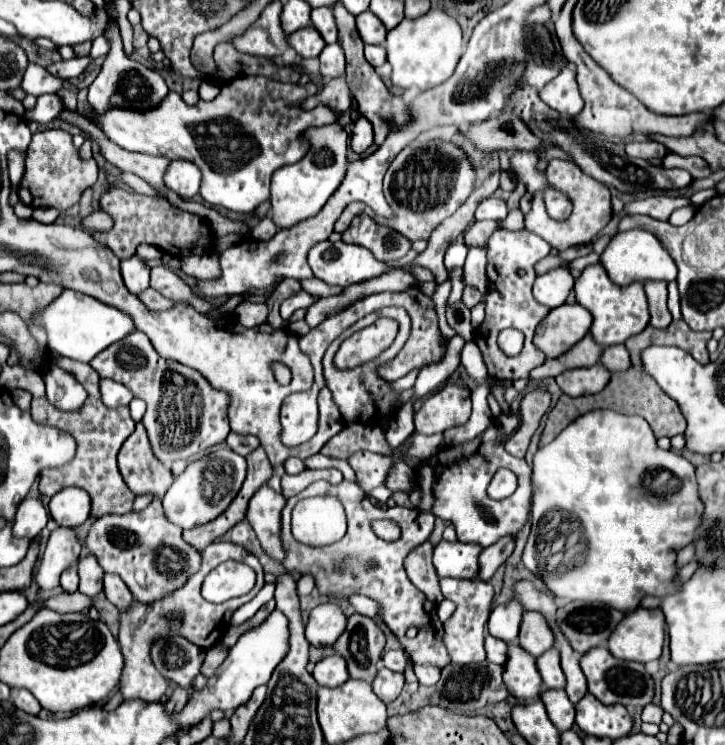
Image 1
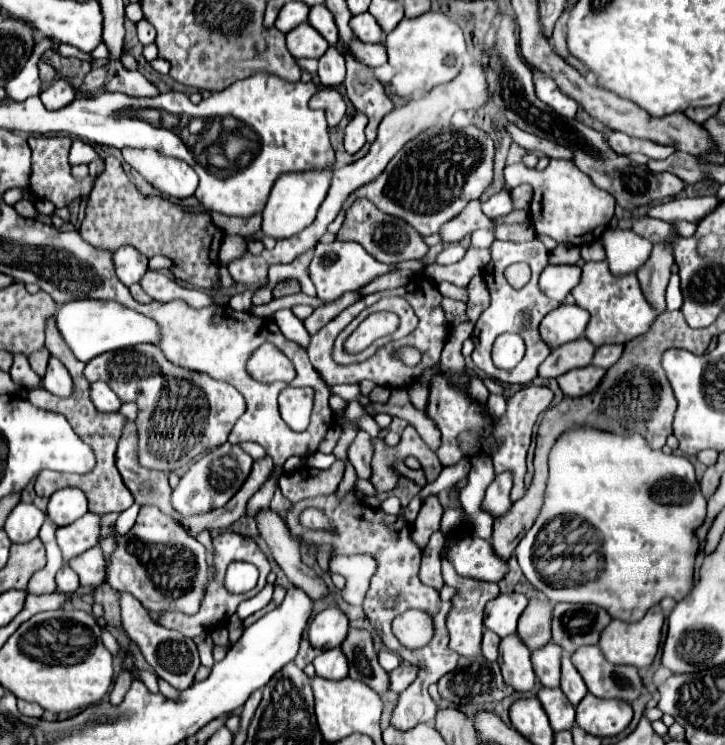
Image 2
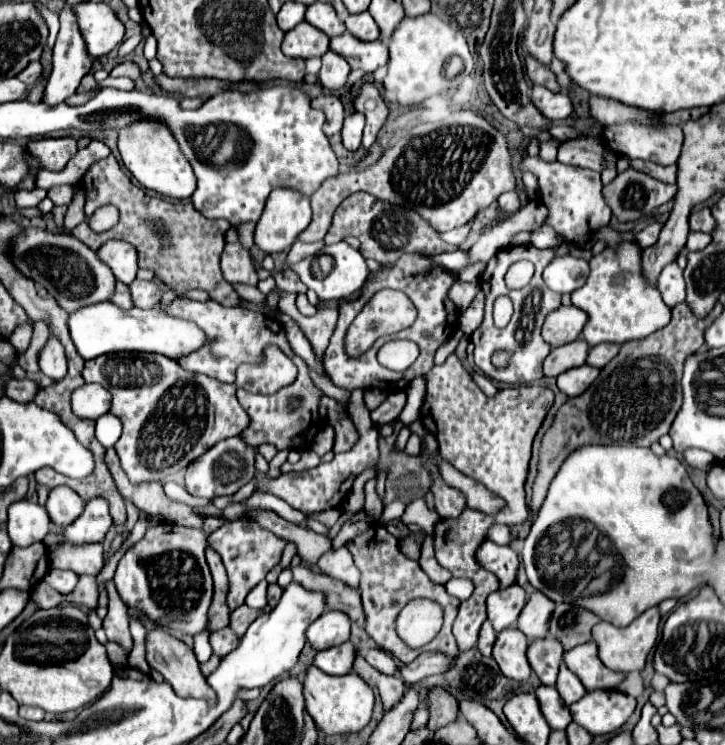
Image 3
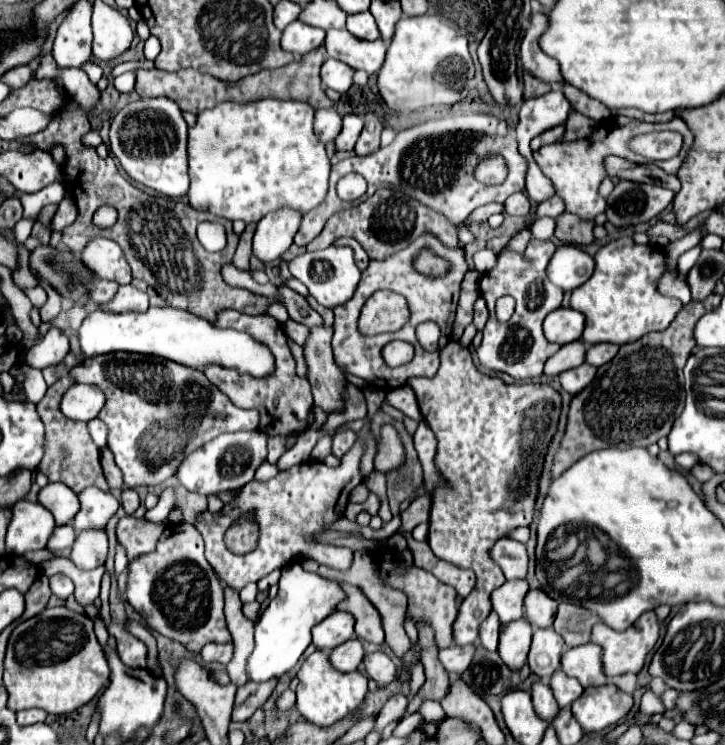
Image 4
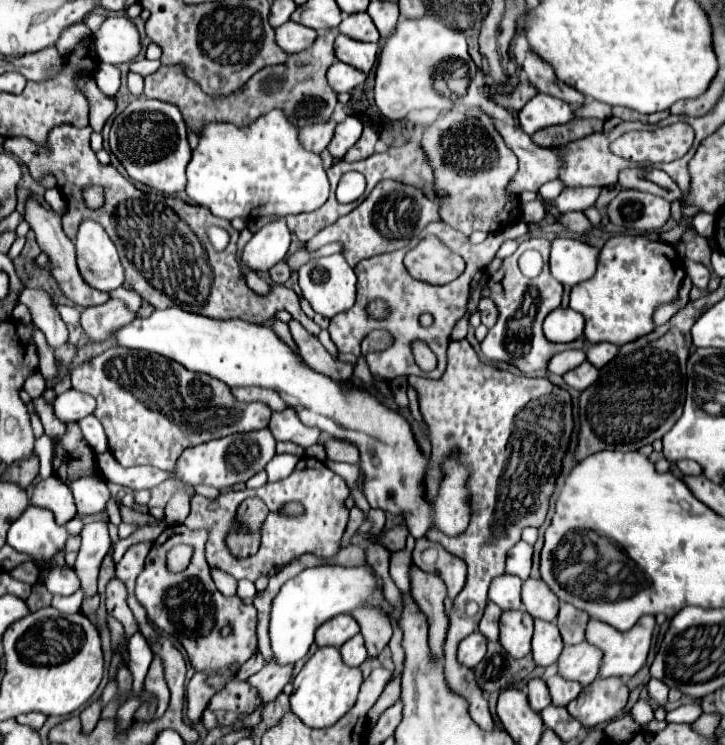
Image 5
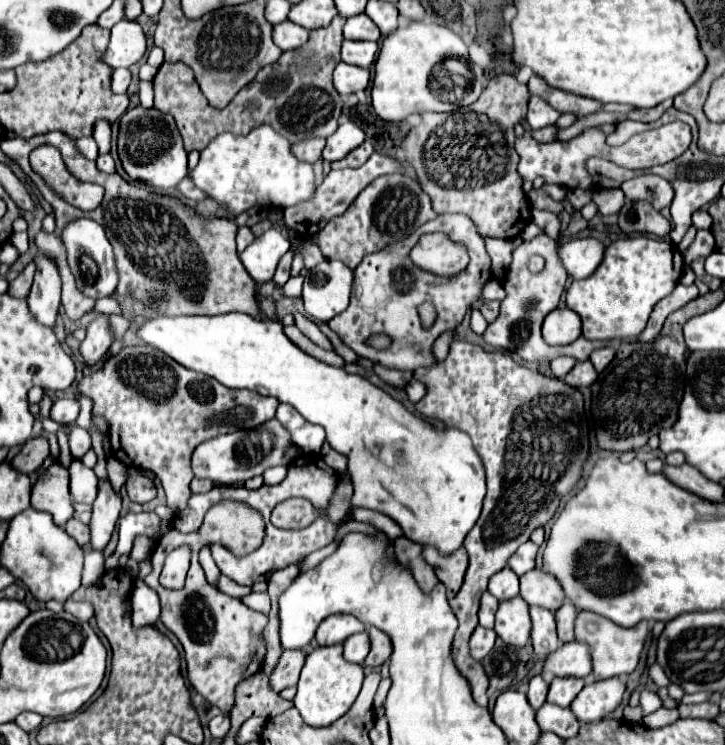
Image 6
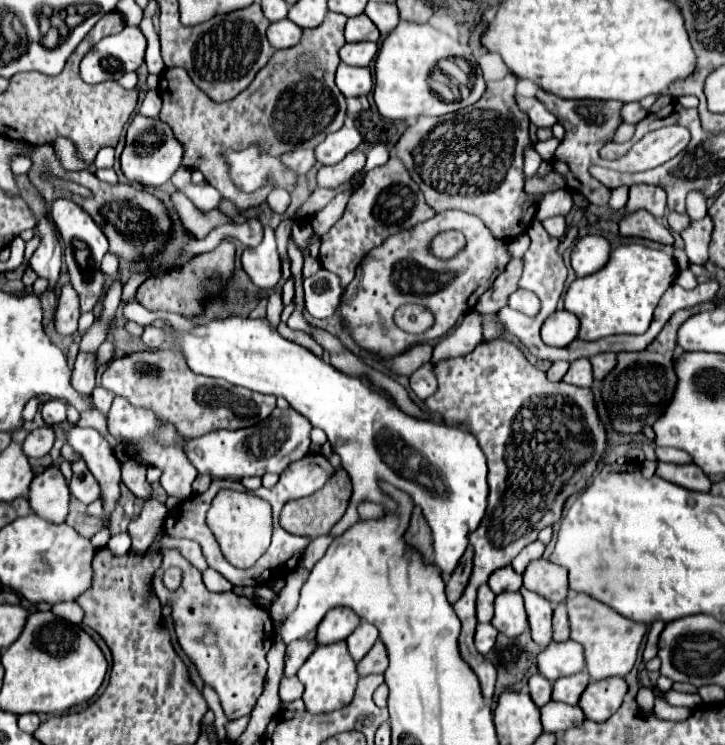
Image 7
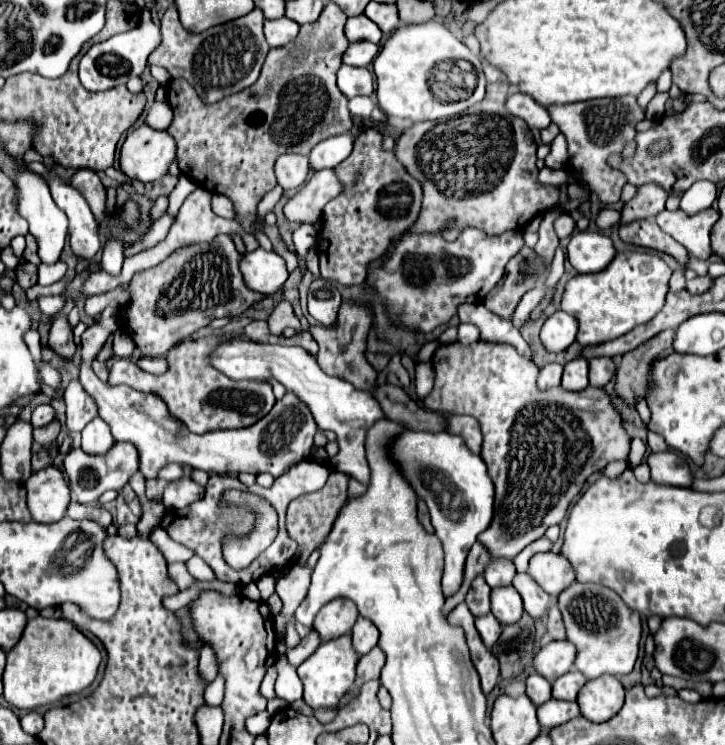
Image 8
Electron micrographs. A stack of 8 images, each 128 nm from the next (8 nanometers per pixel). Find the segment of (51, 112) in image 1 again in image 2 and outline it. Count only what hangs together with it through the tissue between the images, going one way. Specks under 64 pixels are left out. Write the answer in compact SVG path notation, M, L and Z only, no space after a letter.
M56 80L50 88L46 88L46 90L40 94L40 100L42 100L42 104L44 104L48 110L64 108L64 106L68 106L74 98L76 98L76 92L74 92L74 88L70 86L68 80Z

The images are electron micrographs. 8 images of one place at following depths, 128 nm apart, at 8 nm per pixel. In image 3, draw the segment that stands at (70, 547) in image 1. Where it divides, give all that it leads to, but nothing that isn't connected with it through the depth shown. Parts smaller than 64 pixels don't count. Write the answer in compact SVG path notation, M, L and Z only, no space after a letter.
M94 498L86 504L82 516L62 530L62 536L64 542L72 546L94 544L104 540L110 526L112 526L112 518L108 512L108 502L102 498Z

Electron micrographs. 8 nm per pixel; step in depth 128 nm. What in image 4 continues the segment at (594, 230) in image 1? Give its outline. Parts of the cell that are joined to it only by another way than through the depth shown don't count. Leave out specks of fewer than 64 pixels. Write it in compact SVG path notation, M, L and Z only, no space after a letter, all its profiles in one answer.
M620 118L620 122L614 126L614 122L604 122L596 128L596 132L592 134L592 138L588 140L576 140L576 142L566 142L566 144L548 144L548 146L542 146L538 152L534 152L534 160L536 164L540 166L542 174L554 184L554 192L556 196L560 196L566 204L566 210L568 214L574 214L582 220L594 220L598 214L602 214L606 210L606 200L598 194L598 189L602 178L604 178L604 168L602 168L602 160L604 156L622 156L622 158L628 158L630 162L636 162L636 164L644 164L644 162L650 162L650 160L644 160L640 154L632 152L628 148L628 142L634 138L634 136L640 136L640 134L646 134L646 132L662 132L662 130L672 130L672 132L680 132L684 136L684 144L682 144L682 150L676 158L672 160L660 160L656 162L656 166L660 166L662 170L670 172L670 174L676 174L676 170L680 168L690 144L692 144L692 134L688 130L688 126L680 120L680 118L674 118L666 124L646 124L646 122L640 122L640 120L634 120L634 118Z

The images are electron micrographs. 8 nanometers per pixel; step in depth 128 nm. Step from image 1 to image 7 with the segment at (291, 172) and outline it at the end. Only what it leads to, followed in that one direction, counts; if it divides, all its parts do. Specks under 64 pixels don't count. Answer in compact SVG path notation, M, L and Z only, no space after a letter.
M272 228L264 230L264 240L242 254L242 268L258 288L274 288L280 280L280 256Z

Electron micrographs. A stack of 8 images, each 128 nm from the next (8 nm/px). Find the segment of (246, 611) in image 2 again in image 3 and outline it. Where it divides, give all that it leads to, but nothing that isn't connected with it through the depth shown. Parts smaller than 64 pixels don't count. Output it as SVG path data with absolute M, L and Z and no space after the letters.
M262 580L262 582L246 596L246 606L254 608L254 610L266 608L266 606L268 606L268 602L266 602L266 588L268 588L268 582Z

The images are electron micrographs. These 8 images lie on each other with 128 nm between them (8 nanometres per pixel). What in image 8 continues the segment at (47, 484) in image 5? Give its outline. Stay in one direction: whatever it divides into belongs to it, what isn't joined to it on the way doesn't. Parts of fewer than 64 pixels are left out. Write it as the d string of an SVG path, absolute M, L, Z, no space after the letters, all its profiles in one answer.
M48 466L32 474L26 482L26 490L32 520L52 524L64 518L70 504L70 490L58 468Z

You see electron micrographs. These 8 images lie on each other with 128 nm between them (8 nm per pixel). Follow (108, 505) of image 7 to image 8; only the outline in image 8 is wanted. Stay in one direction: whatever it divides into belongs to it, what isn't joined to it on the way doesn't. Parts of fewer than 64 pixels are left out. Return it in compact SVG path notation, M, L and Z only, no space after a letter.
M102 418L92 420L84 430L82 430L82 450L90 452L90 456L104 456L112 448L114 438L110 434L108 424Z

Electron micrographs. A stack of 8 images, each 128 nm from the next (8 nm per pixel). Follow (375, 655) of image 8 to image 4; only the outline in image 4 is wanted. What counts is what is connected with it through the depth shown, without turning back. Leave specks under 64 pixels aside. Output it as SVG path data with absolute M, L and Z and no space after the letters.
M340 582L340 586L346 592L346 598L336 608L350 612L356 618L356 634L360 638L374 642L374 644L382 644L384 642L384 630L380 624L378 610L362 594L362 590L358 586L352 586L348 582Z

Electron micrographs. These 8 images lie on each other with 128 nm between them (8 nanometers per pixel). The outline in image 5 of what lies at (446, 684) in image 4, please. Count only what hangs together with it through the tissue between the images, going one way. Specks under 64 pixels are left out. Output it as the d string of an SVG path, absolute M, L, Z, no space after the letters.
M414 566L410 570L410 578L412 578L412 598L428 620L430 652L434 660L440 660L444 658L442 646L444 646L446 630L448 630L448 616L444 612L444 598L446 598L444 582L440 580L440 576L426 574Z

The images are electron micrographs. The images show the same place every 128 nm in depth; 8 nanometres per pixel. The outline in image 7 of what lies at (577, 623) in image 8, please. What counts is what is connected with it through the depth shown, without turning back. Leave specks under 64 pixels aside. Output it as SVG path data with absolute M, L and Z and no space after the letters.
M576 594L572 600L566 602L568 616L570 616L570 628L572 634L570 638L580 642L584 646L584 656L586 656L586 670L592 680L604 680L610 676L626 676L638 656L640 642L648 630L646 624L632 622L620 614L616 614L612 608L606 604L586 596L586 594Z

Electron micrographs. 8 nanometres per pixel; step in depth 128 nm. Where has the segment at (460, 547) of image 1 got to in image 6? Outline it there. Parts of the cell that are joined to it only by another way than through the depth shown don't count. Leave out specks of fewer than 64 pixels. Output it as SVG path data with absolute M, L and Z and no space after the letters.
M528 540L528 542L524 542L524 544L514 552L514 556L508 560L508 566L510 566L518 576L524 576L526 572L530 572L530 570L534 568L536 552L538 552L538 546Z

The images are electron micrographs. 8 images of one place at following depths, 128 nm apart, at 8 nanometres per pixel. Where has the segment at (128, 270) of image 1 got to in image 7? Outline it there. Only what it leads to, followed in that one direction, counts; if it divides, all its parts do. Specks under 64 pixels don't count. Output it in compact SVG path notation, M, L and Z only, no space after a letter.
M56 200L52 204L52 220L56 222L56 228L62 236L64 242L64 260L68 266L68 274L70 274L70 282L74 286L74 290L80 296L80 310L92 310L94 304L104 296L104 284L106 284L106 276L100 268L104 254L108 252L108 240L104 236L104 232L98 228L98 224L82 210L78 208L72 200Z

